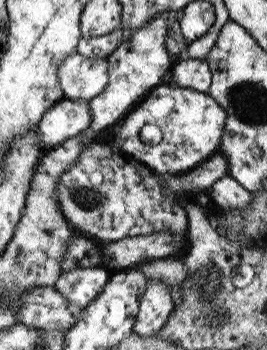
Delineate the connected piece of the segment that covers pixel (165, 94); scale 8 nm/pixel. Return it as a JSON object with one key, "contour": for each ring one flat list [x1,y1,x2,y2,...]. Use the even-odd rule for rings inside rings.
{"contour":[[158,85,149,91,122,119,120,128,118,128,118,136,115,139,118,149,127,155,132,155,150,171,163,176,179,175,198,167,218,152,225,123,226,114,224,114,224,110,207,93,186,87],[150,124,157,126,162,133,162,140,156,142,156,144,152,144,152,142,140,142,140,129,142,126]]}

